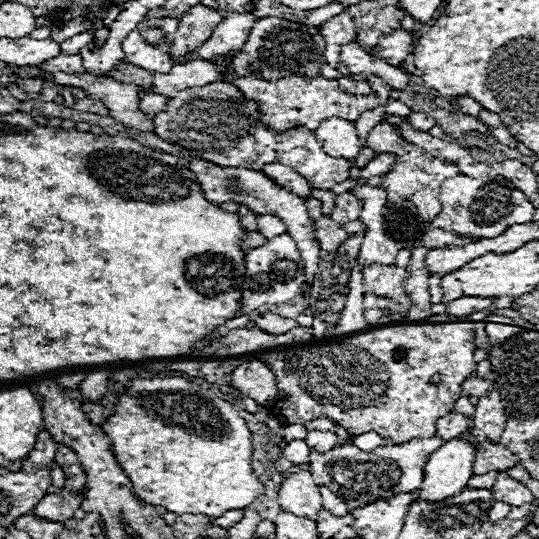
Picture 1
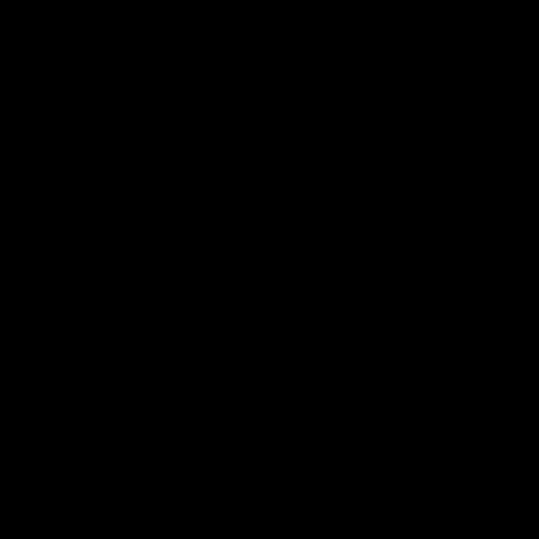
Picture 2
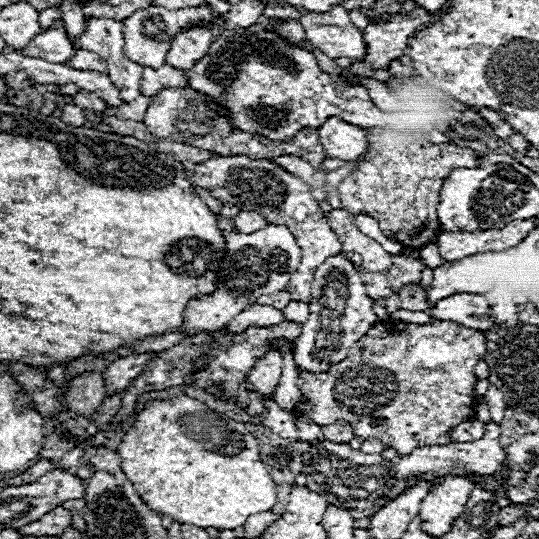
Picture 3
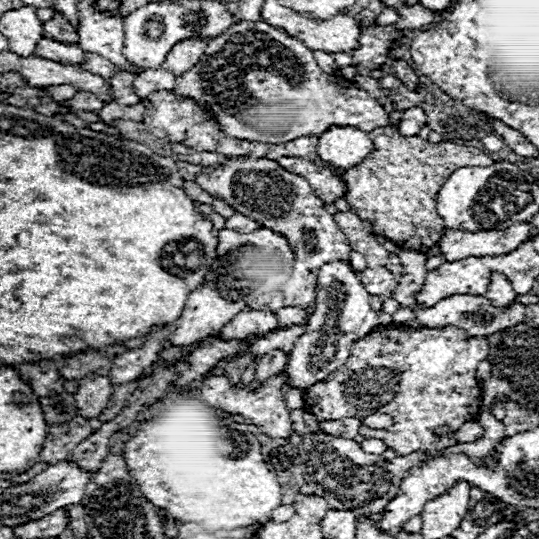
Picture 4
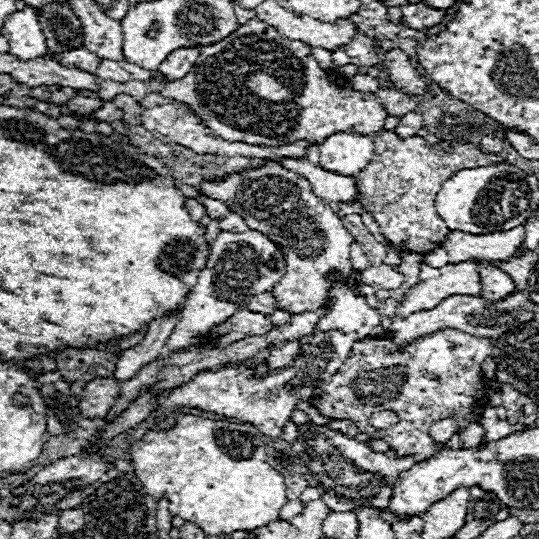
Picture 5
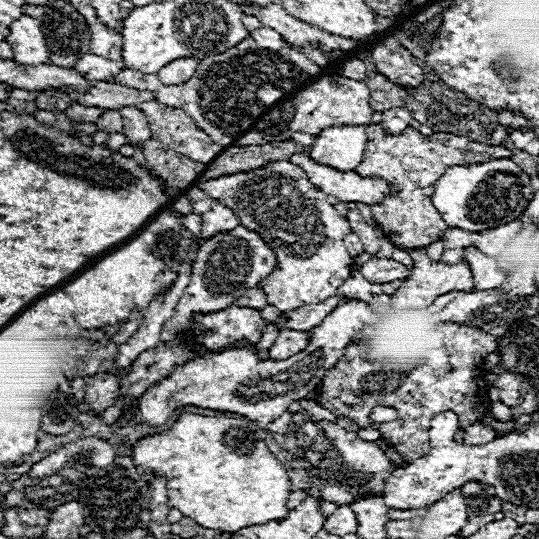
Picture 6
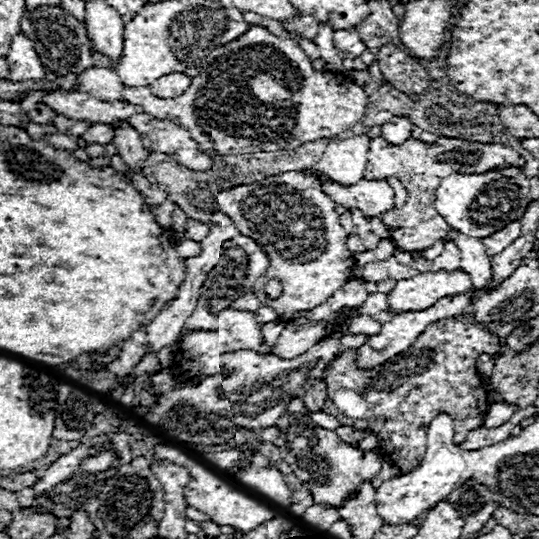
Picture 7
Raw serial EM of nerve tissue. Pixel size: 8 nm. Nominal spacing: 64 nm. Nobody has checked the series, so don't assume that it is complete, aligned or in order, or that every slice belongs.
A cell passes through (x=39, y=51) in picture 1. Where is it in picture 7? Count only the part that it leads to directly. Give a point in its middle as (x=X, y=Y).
(x=104, y=83)

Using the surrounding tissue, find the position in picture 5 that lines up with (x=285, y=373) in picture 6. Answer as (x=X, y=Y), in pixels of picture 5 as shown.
(x=288, y=378)

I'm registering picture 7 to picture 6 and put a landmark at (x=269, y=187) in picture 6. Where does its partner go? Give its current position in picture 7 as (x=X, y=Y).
(x=270, y=193)

